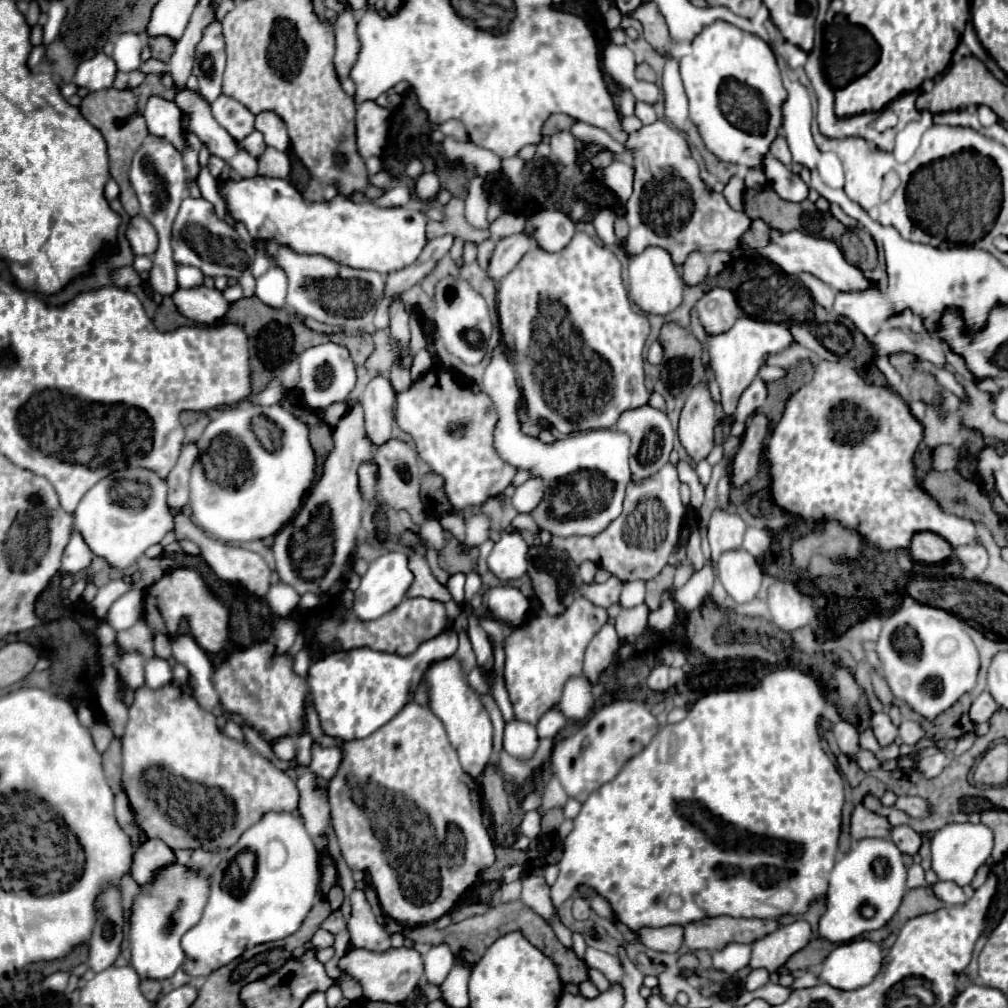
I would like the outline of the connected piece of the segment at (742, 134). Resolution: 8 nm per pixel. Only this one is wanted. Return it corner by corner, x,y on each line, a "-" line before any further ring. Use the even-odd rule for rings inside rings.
715,21
713,25
705,27
693,41
693,53
683,57
679,61
679,69
681,69
681,81
683,81
683,87
685,87
685,93
689,97
689,119
693,121
693,125
699,129
703,141
705,141
705,147
721,161
725,163
735,163
735,165
747,165
747,167
753,167
753,169
763,169
763,159
765,155
769,153
769,147
773,143
773,139
779,135
779,129
781,129
781,103
785,103
785,87
781,83
781,73
779,73
779,67
777,67
777,61
775,61
775,55
771,51
771,47
759,39
757,35
751,35
751,33
745,33
741,31
739,27
733,27
731,23
725,23
725,21

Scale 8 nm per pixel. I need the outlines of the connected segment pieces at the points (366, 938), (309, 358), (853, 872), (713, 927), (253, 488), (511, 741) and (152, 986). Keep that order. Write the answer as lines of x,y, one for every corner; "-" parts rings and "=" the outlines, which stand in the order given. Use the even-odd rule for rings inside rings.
353,891
349,895
351,901
351,919
347,921
351,945
355,949
367,951
387,951
391,947
391,935
377,923
363,891
=
327,341
327,343
313,345
301,353
301,357
299,357
299,389
311,409
323,411
331,403
347,401
355,383
357,383
355,363
353,363
347,347
=
861,839
855,847
835,863
831,877
829,877
829,891
827,891
827,911
819,921
819,935
829,939
831,943
849,943
861,933
881,929
897,911
905,891
907,891
907,869
901,861
901,851
889,839
=
713,917
685,927
685,945
689,949
721,951
729,943
755,943
779,927
777,919
735,919
=
281,405
227,409
207,425
197,445
199,459
189,481
193,521
225,541
245,543
275,535
297,513
315,477
309,427
=
525,721
507,723
503,747
509,755
513,755
517,759
531,759
539,747
539,737
537,737
535,725
525,723
=
143,979
141,981
141,991
143,995
151,1001
151,1003
157,1003
159,995
161,995
161,983
159,981
153,981
153,979

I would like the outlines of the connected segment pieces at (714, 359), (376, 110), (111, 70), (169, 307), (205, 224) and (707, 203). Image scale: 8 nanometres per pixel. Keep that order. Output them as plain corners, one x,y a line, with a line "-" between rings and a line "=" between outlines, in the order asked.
741,317
731,331
715,337
707,337
707,349
711,355
711,367
715,371
715,379
721,389
721,405
723,405
723,415
729,419
723,425
723,439
731,435
731,425
733,425
733,413
737,407
737,399
741,397
741,391
749,387
749,383
757,377
759,367
763,365
763,359
769,355
777,355
791,347
795,343
789,323
769,323
769,321
755,321
749,317
=
365,101
357,107
357,149
363,159
381,155
387,143
389,111
375,101
=
97,53
93,59
87,59
77,67
73,83
89,91
99,91
113,85
115,73
117,73
117,67
113,59
105,53
=
165,297
163,305
157,309
155,319
153,319
155,327
159,331
175,331
181,323
181,313
177,311
177,307
173,307
173,299
=
187,197
181,203
179,213
173,221
171,247
173,247
175,263
199,267
205,275
211,275
211,277
225,275
225,277
237,279
243,285
247,297
251,297
255,293
255,279
249,273
249,267
255,259
255,247
249,247
245,243
245,251
243,251
243,241
239,239
237,231
233,227
229,227
227,221
217,219
211,203
207,203
203,197
199,197
199,199
=
655,121
653,125
645,125
643,129
629,135
625,145
629,149
629,159
635,167
633,195
627,201
627,211
625,211
625,219
629,223
627,251
631,255
639,255
649,245
663,247
671,255
675,265
685,263
687,255
693,251
701,251
703,255
711,255
715,251
725,251
733,259
741,259
747,255
747,251
739,245
739,239
751,227
751,219
745,213
733,211
721,193
705,189
705,185
699,177
699,165
691,157
681,131
669,127
665,121

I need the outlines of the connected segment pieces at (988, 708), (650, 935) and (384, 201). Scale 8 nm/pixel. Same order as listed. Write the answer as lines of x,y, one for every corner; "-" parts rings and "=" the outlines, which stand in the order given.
983,691
983,693
973,701
969,715
971,715
971,721
975,721
975,723
979,725
979,723
989,721
989,717
991,717
997,709
999,709
999,707
997,707
995,699
989,695
989,691
=
669,925
669,927
655,927
655,929
641,929
639,939
645,947
663,953
675,953
683,945
683,927
=
397,185
393,189
387,189
379,199
377,205
379,207
403,207
411,201
411,191
405,185

